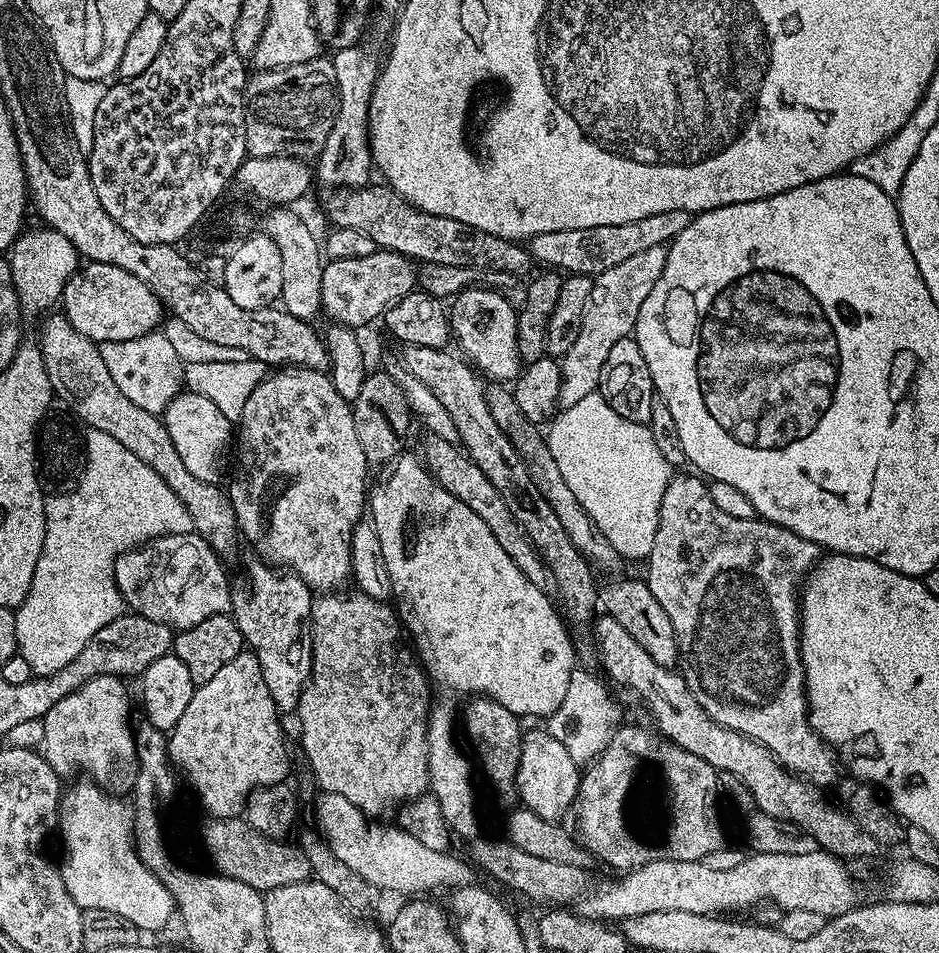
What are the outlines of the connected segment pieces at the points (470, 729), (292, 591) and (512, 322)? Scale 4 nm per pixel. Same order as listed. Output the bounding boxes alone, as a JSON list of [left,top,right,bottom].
[[462,696,524,810],[232,562,313,713],[449,286,522,382]]

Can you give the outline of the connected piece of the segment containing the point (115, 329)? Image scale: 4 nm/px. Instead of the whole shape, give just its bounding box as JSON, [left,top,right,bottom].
[62,262,162,344]

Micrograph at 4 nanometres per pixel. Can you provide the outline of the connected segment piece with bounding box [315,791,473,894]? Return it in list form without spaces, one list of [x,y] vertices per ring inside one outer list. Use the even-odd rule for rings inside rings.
[[[321,791],[319,795],[320,797],[316,800],[317,825],[315,824],[315,827],[320,835],[324,837],[328,848],[334,850],[336,857],[344,865],[350,866],[350,870],[354,870],[354,874],[358,874],[358,878],[370,882],[370,886],[380,889],[381,893],[412,892],[408,894],[428,894],[428,891],[438,888],[451,890],[455,887],[467,887],[473,881],[471,880],[473,872],[471,865],[467,861],[460,861],[458,857],[452,855],[451,851],[442,852],[426,848],[424,843],[399,826],[383,828],[380,822],[373,822],[366,813],[358,810],[358,806],[354,806],[354,802],[342,798],[342,794],[330,794]]]

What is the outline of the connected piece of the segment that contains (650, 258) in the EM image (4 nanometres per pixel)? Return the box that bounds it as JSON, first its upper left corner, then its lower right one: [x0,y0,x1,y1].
[560,245,668,408]

